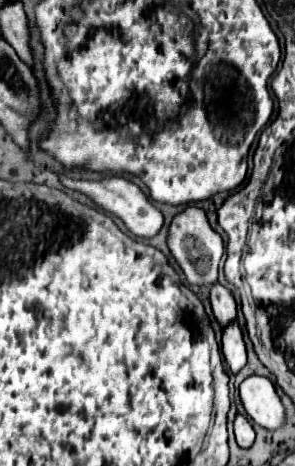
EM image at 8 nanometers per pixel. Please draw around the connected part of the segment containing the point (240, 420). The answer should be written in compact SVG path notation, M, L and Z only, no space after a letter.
M236 416L234 420L234 436L236 436L236 444L240 448L250 448L252 442L254 442L254 428L252 424L248 422L248 418L244 416Z

